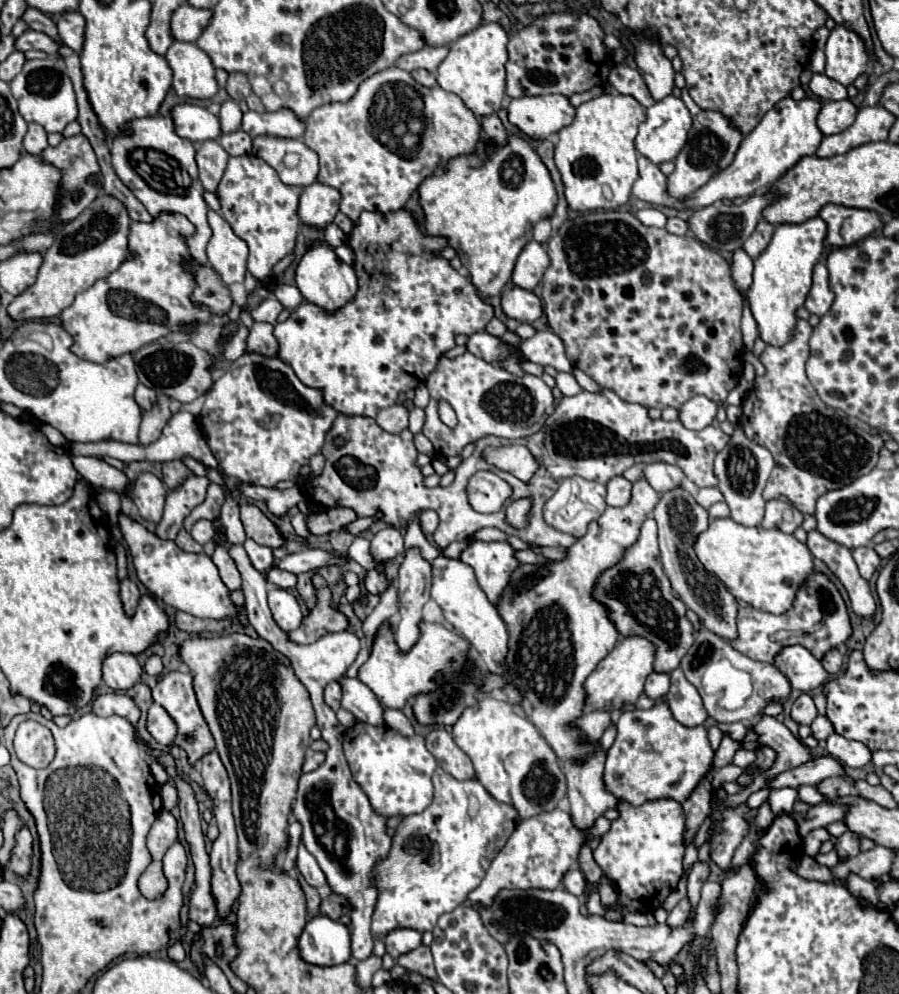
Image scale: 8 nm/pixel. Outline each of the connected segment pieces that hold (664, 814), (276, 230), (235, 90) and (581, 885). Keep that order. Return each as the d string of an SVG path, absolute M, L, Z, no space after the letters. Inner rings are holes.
M674 799L646 801L640 807L618 803L616 809L620 811L620 819L614 821L610 831L602 837L594 851L594 861L618 889L620 911L606 911L606 919L622 921L624 913L652 909L652 901L664 901L676 889L684 873L682 833L686 829L686 817L682 805Z
M254 153L230 157L226 171L218 183L216 195L220 199L220 215L232 225L234 233L242 237L248 247L248 271L258 279L270 279L272 267L286 257L296 243L300 231L298 219L298 199L302 187L284 185L278 173Z
M238 71L230 73L228 83L226 83L226 91L228 91L228 95L230 95L234 101L242 101L242 99L246 99L246 97L252 93L246 75L242 75L242 73L238 73Z
M576 865L564 875L564 879L562 879L562 883L566 885L566 889L570 891L570 893L574 893L574 895L584 895L586 891L588 891L588 883L586 883L586 877L582 875L582 871L580 869L576 869Z

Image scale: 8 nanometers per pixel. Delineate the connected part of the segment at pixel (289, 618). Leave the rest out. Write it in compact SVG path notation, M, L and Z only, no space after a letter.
M270 587L268 589L268 607L272 611L274 621L278 623L278 627L282 631L292 631L292 629L300 627L302 611L300 611L296 597L290 591Z

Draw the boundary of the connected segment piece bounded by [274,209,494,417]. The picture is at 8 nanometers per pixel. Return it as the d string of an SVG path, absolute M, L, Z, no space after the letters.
M406 209L390 213L364 211L354 223L346 243L354 251L354 271L358 275L358 293L354 299L336 313L302 301L284 323L276 323L274 335L280 345L282 361L292 365L304 385L322 389L328 405L344 415L374 417L380 409L396 405L400 393L424 385L442 353L456 345L456 335L482 331L494 317L494 309L478 295L470 277L462 277L452 269L450 261L436 255L448 247L448 239L426 235Z

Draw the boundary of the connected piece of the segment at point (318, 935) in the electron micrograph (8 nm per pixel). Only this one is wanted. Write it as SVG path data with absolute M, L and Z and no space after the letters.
M324 915L310 919L298 941L300 957L310 965L332 967L350 961L350 929Z

